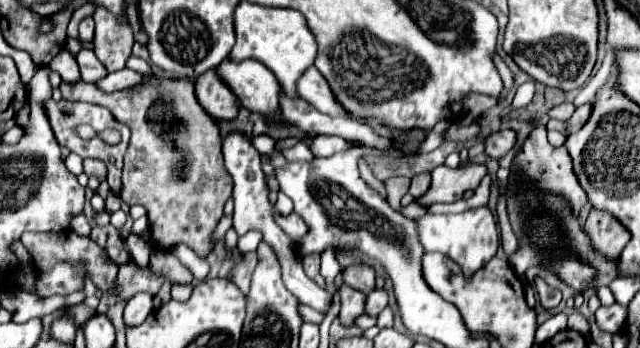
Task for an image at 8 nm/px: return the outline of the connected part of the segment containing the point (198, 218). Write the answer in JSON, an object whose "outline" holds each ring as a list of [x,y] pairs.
{"outline":[[[143,75],[141,85],[129,87],[125,91],[103,93],[95,85],[85,81],[79,83],[61,83],[61,95],[65,101],[73,103],[95,103],[107,107],[113,117],[131,129],[131,141],[125,153],[125,167],[123,167],[123,189],[121,199],[127,205],[143,205],[149,215],[151,237],[155,239],[159,249],[173,247],[175,243],[189,245],[199,257],[205,257],[211,251],[211,233],[217,227],[219,219],[223,217],[223,207],[231,197],[233,179],[223,165],[221,153],[221,133],[219,123],[205,113],[195,97],[195,85],[187,79],[171,79],[159,75]]]}

